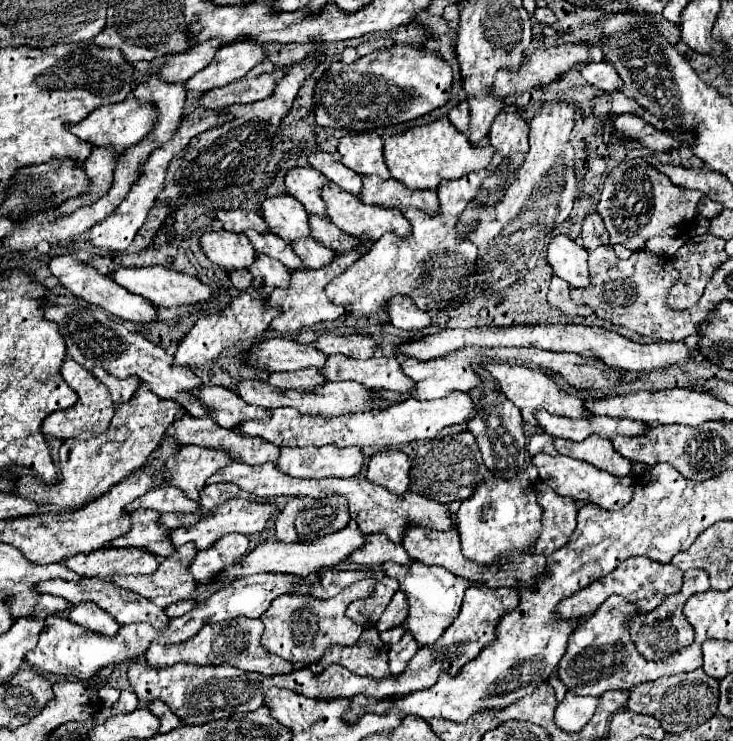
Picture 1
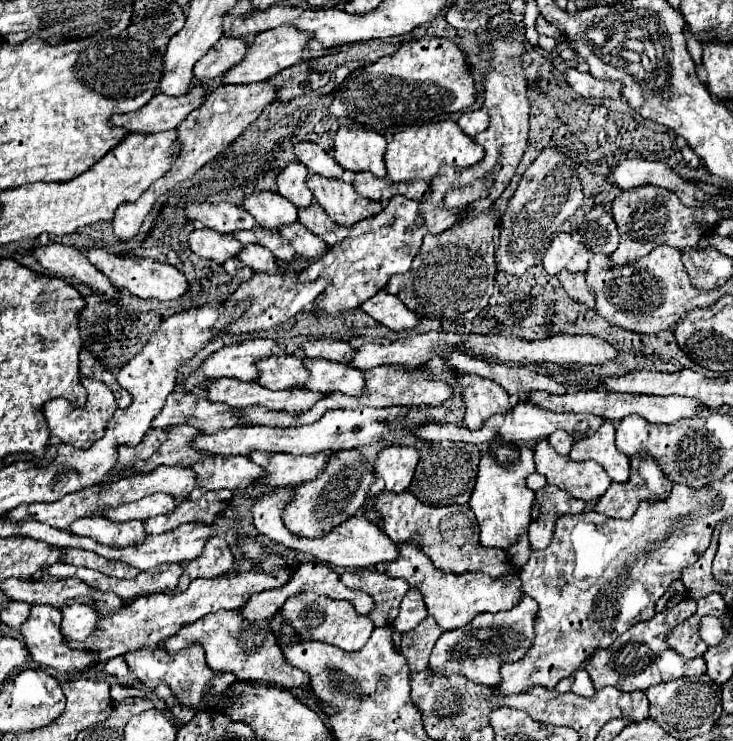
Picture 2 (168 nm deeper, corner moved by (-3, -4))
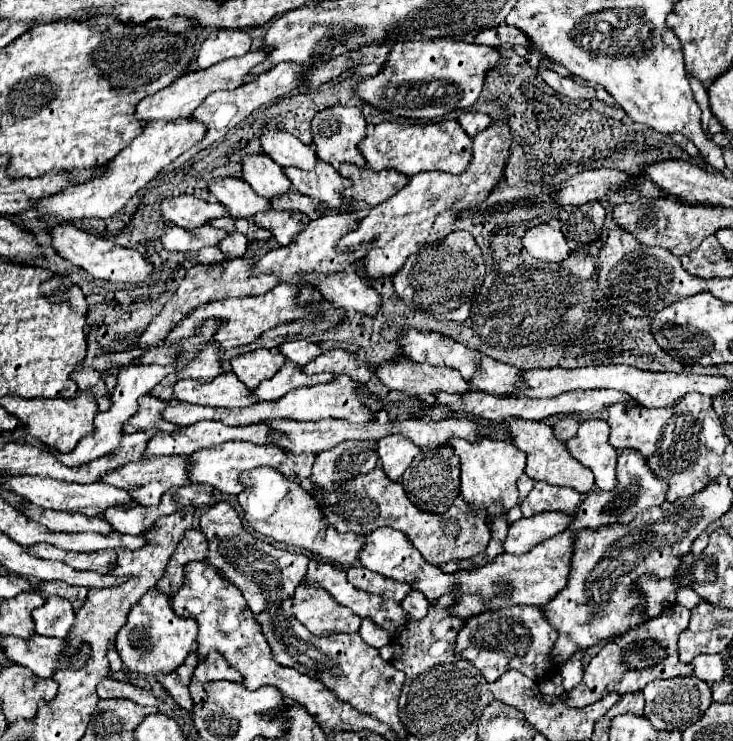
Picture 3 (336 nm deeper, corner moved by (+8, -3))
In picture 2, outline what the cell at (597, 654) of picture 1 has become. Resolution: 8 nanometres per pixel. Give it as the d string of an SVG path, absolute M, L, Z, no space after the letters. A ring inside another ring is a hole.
M683 599L679 605L663 611L663 613L657 613L651 621L635 623L627 633L617 637L613 645L609 645L605 649L601 649L601 647L595 649L595 653L585 663L585 671L591 675L593 687L597 691L607 685L617 687L621 691L645 691L651 685L659 685L665 681L677 681L681 677L703 675L707 667L701 657L695 657L695 659L681 657L679 653L669 649L665 643L667 631L671 627L675 627L675 623L689 617L691 613L695 613L695 601Z

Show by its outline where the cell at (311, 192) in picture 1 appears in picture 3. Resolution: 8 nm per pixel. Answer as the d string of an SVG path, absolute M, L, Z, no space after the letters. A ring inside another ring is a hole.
M248 154L242 158L242 178L248 182L256 194L272 198L284 194L290 188L290 182L284 174L284 168L276 166L266 154Z

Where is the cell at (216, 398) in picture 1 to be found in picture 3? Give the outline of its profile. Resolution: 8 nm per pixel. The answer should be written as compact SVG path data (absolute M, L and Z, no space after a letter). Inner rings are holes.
M148 394L138 398L138 412L128 418L128 422L124 422L122 432L126 434L134 434L134 432L150 432L150 430L162 430L162 432L172 432L178 426L174 426L172 422L164 422L164 418L160 418L160 410L164 410L164 406L172 404L176 400L170 402L160 402L158 398L152 398Z

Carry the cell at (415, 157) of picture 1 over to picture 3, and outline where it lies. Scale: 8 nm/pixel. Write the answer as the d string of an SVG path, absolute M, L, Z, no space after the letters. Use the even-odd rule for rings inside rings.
M442 120L442 122L380 122L376 124L364 142L358 144L358 150L366 158L372 170L398 170L406 176L414 176L418 172L450 172L460 174L472 160L472 138L462 130L458 120Z

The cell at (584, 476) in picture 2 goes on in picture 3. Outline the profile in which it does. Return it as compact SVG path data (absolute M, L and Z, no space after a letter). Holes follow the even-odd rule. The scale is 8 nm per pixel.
M512 420L508 424L508 434L514 446L518 446L522 452L526 452L526 474L532 480L542 480L548 484L556 484L556 486L570 486L580 494L588 494L594 488L594 478L592 472L582 466L568 450L566 444L562 440L556 438L552 426L544 424L544 422L524 422L524 420Z

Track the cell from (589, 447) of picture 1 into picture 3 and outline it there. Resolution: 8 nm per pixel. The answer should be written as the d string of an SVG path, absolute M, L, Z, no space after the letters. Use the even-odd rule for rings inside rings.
M586 420L580 430L566 442L578 462L594 474L594 484L600 490L614 490L618 450L608 444L606 420Z

